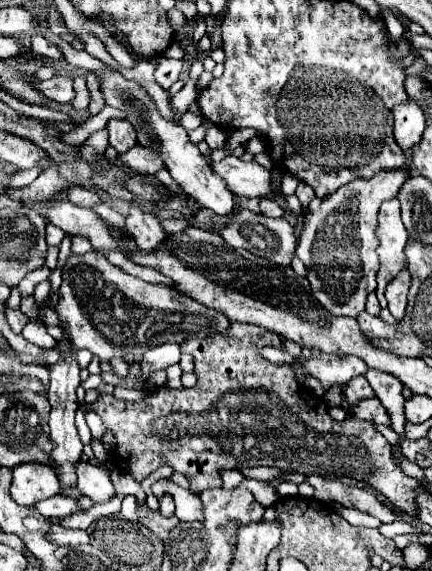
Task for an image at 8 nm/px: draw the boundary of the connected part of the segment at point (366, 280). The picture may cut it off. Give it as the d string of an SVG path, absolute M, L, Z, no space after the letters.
M382 171L370 181L354 179L336 193L314 199L308 205L308 213L302 217L296 255L308 269L306 277L314 299L318 299L318 303L332 315L358 315L364 311L366 295L376 289L378 239L374 227L378 225L378 207L396 197L404 181L406 175L402 171Z

